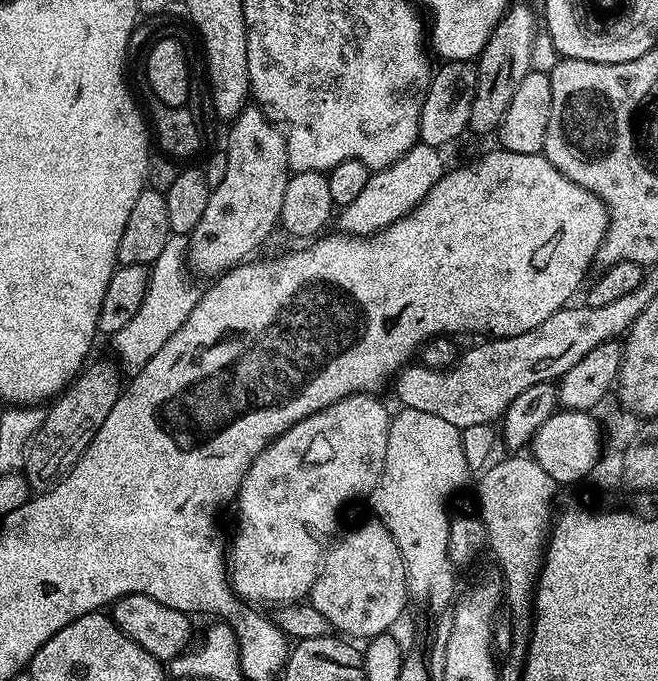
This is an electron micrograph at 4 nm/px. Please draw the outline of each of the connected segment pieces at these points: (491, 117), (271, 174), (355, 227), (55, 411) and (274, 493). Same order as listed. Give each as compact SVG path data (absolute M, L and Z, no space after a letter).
M513 3L508 11L498 22L494 34L490 34L490 42L481 50L476 73L478 82L474 90L474 106L470 106L469 129L478 135L484 136L487 132L499 133L502 118L506 118L506 110L510 107L510 101L518 91L522 78L533 71L532 50L538 35L538 16L532 13L528 4Z
M259 106L244 107L231 121L230 128L226 178L212 189L202 222L194 226L188 241L188 266L197 277L216 278L247 261L253 255L251 252L272 231L277 231L280 222L282 194L286 194L290 175L288 142L283 131L264 115Z
M418 142L413 148L406 150L406 154L398 158L398 162L373 171L362 189L362 194L358 194L354 202L345 204L339 209L339 231L349 236L373 236L386 226L408 216L427 198L432 187L443 178L446 165L440 156L443 156L441 149Z
M115 363L112 364L85 367L72 381L70 387L60 393L58 399L51 405L53 408L49 407L45 411L44 421L28 448L22 469L29 489L33 493L48 492L58 484L61 476L65 476L76 465L86 446L90 446L94 434L102 430L102 422L106 422L106 414L114 410L114 402L118 402L122 391L121 369Z
M372 394L342 398L302 418L258 454L244 475L240 493L234 501L234 508L240 511L240 521L236 524L236 537L233 540L231 537L230 551L226 556L232 590L241 601L252 606L283 606L303 601L311 593L326 549L337 535L340 511L351 500L367 497L380 482L382 466L386 462L390 412L384 409L382 401L376 399L380 398Z

